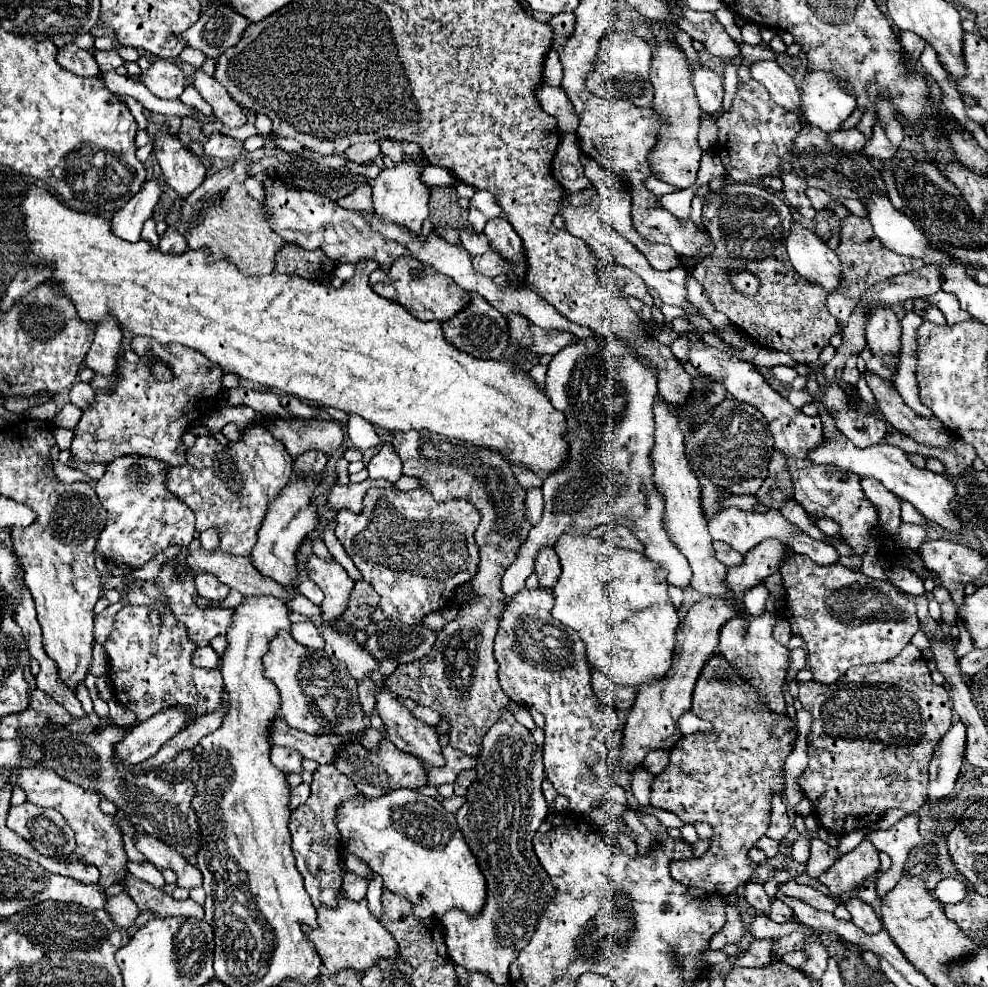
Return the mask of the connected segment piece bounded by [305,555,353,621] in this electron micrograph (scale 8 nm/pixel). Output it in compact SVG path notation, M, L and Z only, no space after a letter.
M317 555L307 557L305 569L307 569L307 577L311 581L315 581L321 587L321 591L325 593L327 603L321 603L323 617L327 621L337 621L343 615L345 605L349 601L349 595L353 589L353 579L335 559L325 561Z

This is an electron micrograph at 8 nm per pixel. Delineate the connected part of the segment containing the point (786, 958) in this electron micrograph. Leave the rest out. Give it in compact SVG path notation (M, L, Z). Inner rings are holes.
M791 951L791 953L783 955L783 957L781 957L781 961L783 961L783 963L787 963L789 967L799 969L799 967L805 963L805 955L803 955L803 951Z

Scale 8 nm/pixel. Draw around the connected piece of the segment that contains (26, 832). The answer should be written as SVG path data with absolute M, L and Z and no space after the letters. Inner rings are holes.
M27 801L9 809L7 827L47 857L75 851L75 833L55 809L43 809Z

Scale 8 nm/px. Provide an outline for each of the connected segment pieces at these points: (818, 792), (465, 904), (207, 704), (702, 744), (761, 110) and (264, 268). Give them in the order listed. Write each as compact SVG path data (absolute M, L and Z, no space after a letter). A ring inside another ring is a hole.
M909 643L897 657L893 657L893 661L887 661L885 665L865 667L861 671L851 669L835 685L823 685L815 681L799 683L799 701L803 709L811 713L813 725L807 735L809 765L797 777L797 783L813 803L817 821L825 829L845 835L853 829L863 829L877 823L887 809L903 809L909 813L891 829L877 829L869 837L873 839L877 849L885 851L893 861L891 869L885 871L877 881L876 891L880 899L893 889L893 883L901 879L909 851L923 843L923 837L917 831L917 813L913 811L917 811L925 803L929 789L929 761L937 743L951 727L953 707L949 699L949 689L945 685L933 683L927 661L913 643Z
M397 789L377 799L363 795L349 797L337 807L335 825L339 829L343 847L363 859L375 873L379 873L385 881L385 889L415 903L417 917L441 917L451 907L461 907L469 915L481 911L481 905L485 901L485 877L477 867L473 853L465 845L461 831L457 829L455 815L447 813L441 801L419 795L411 789Z
M165 601L145 607L123 607L115 617L113 631L103 643L103 649L109 659L109 679L115 699L131 709L139 723L147 721L167 705L195 707L191 709L191 717L221 707L223 677L219 669L201 669L191 665L191 653L197 647L187 639L185 627L173 617L173 611ZM153 609L161 611L161 627L155 627L149 621Z
M713 655L703 665L693 691L691 711L701 719L711 721L711 729L697 731L693 735L683 735L679 743L671 749L667 769L653 779L651 807L671 811L685 823L713 823L713 843L705 857L691 861L673 861L671 877L681 885L693 885L727 895L747 885L757 869L757 863L749 859L747 853L755 845L755 841L759 841L767 831L771 813L771 793L781 793L785 789L783 765L787 755L795 747L797 727L789 715L773 713L767 703L759 699L757 689L751 687L749 681L745 681L723 655Z
M751 79L749 83L739 83L737 85L737 93L735 99L729 107L727 113L723 113L717 121L717 141L713 145L713 153L719 155L723 167L725 167L725 175L729 177L729 181L733 183L759 183L763 177L781 177L781 163L793 161L793 147L795 147L795 137L801 133L801 123L797 121L795 113L789 113L785 109L781 109L767 93L767 89L757 83L755 79Z
M233 183L223 197L213 201L213 205L207 207L207 213L201 217L201 221L195 227L189 227L185 231L185 239L189 249L199 249L207 245L213 253L211 261L217 261L221 257L229 259L241 273L249 275L267 275L273 271L273 257L277 249L281 249L283 241L273 229L269 229L263 213L261 203L255 201L247 189L239 183Z

